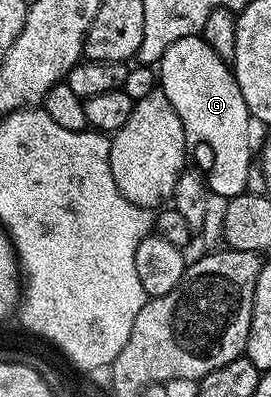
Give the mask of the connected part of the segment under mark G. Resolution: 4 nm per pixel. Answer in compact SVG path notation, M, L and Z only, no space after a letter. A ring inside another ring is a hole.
M202 34L181 37L179 41L174 41L173 44L169 45L169 47L165 49L164 55L160 57L157 64L157 83L165 93L165 97L169 97L169 105L173 105L173 109L177 109L177 117L181 117L181 129L185 129L185 137L187 138L188 144L202 145L211 156L211 168L209 168L205 173L208 192L212 195L220 195L228 200L244 194L244 192L247 191L249 169L253 165L253 151L251 155L251 126L253 126L253 120L251 118L251 110L249 110L245 105L245 97L241 97L241 89L235 80L235 73L232 64L228 62L228 60L217 57L217 53L213 53L211 46L203 40Z

